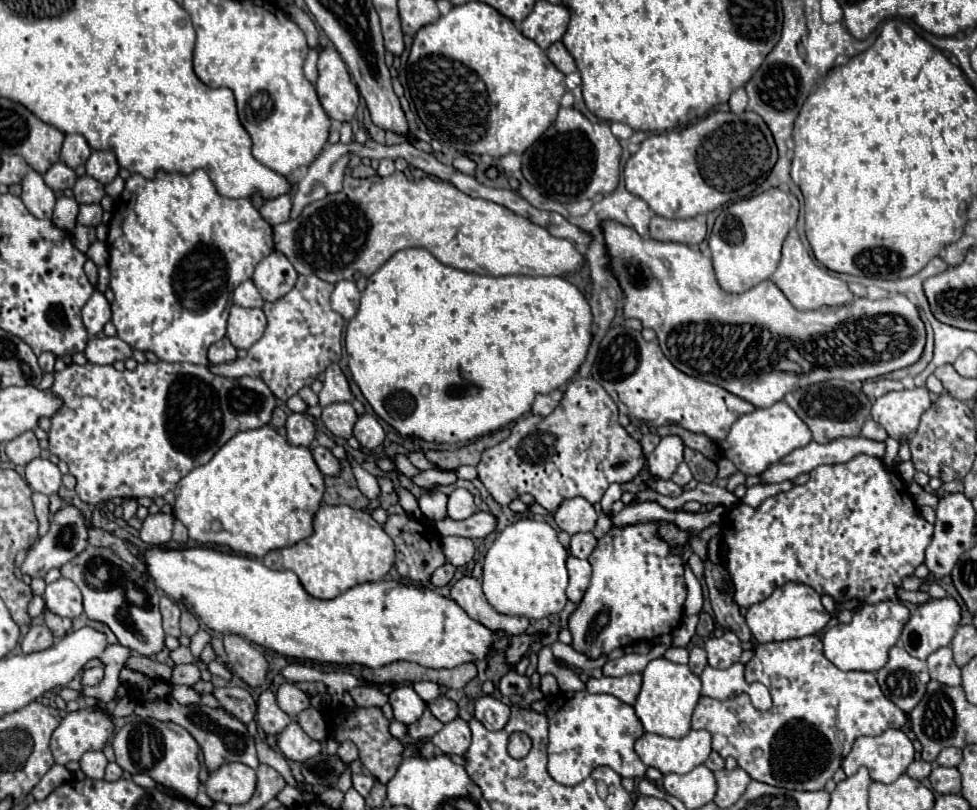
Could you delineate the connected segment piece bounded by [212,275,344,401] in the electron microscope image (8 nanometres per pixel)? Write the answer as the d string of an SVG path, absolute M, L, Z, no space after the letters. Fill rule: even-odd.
M298 275L292 291L274 303L264 303L262 311L268 319L268 327L262 339L248 349L248 355L232 363L212 365L212 373L222 377L262 377L280 401L296 395L302 387L310 387L330 363L340 361L342 357L340 341L344 319L330 307L332 291L334 285L318 279L316 275Z

